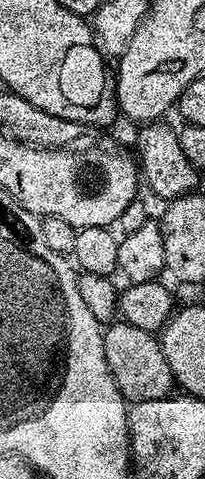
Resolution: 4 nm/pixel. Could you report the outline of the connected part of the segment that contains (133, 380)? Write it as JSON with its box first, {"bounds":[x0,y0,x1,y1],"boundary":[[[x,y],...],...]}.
{"bounds":[103,322,174,404],"boundary":[[[123,322],[109,323],[103,329],[103,333],[104,357],[110,374],[125,401],[137,404],[161,400],[173,395],[174,381],[170,362],[166,362],[166,354],[162,350],[159,339],[153,333],[138,330],[138,326],[130,326]]]}

